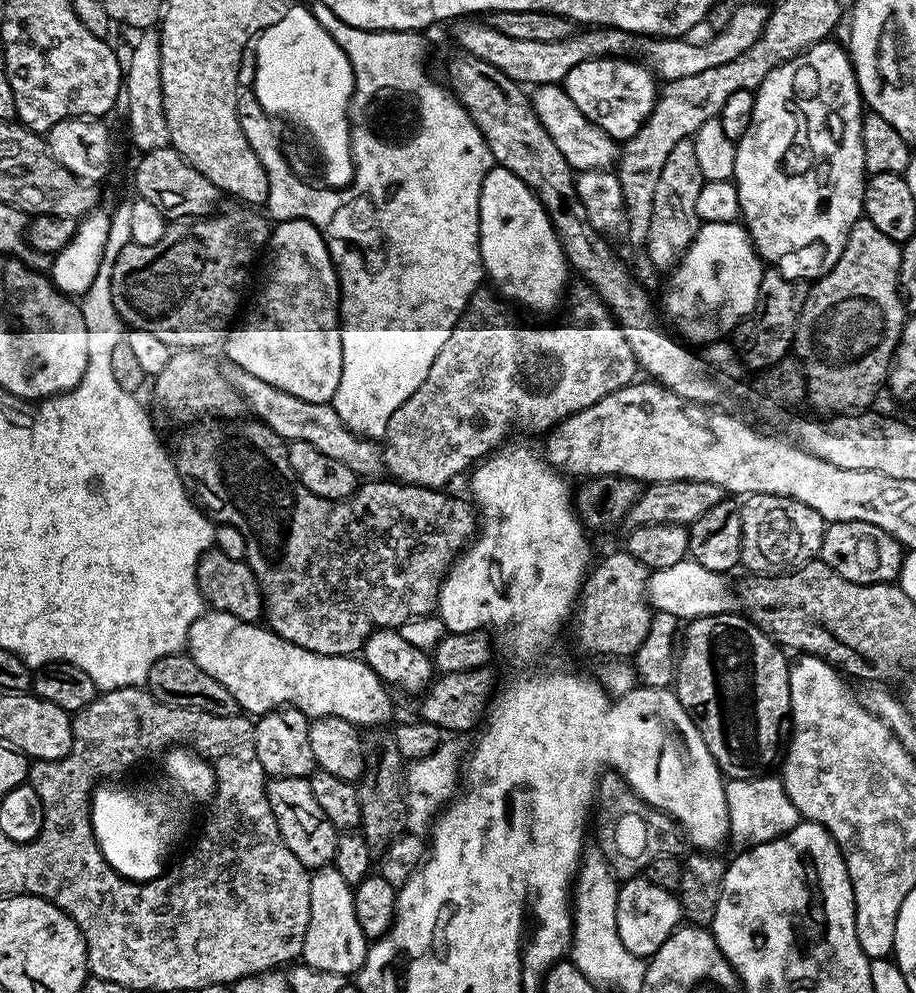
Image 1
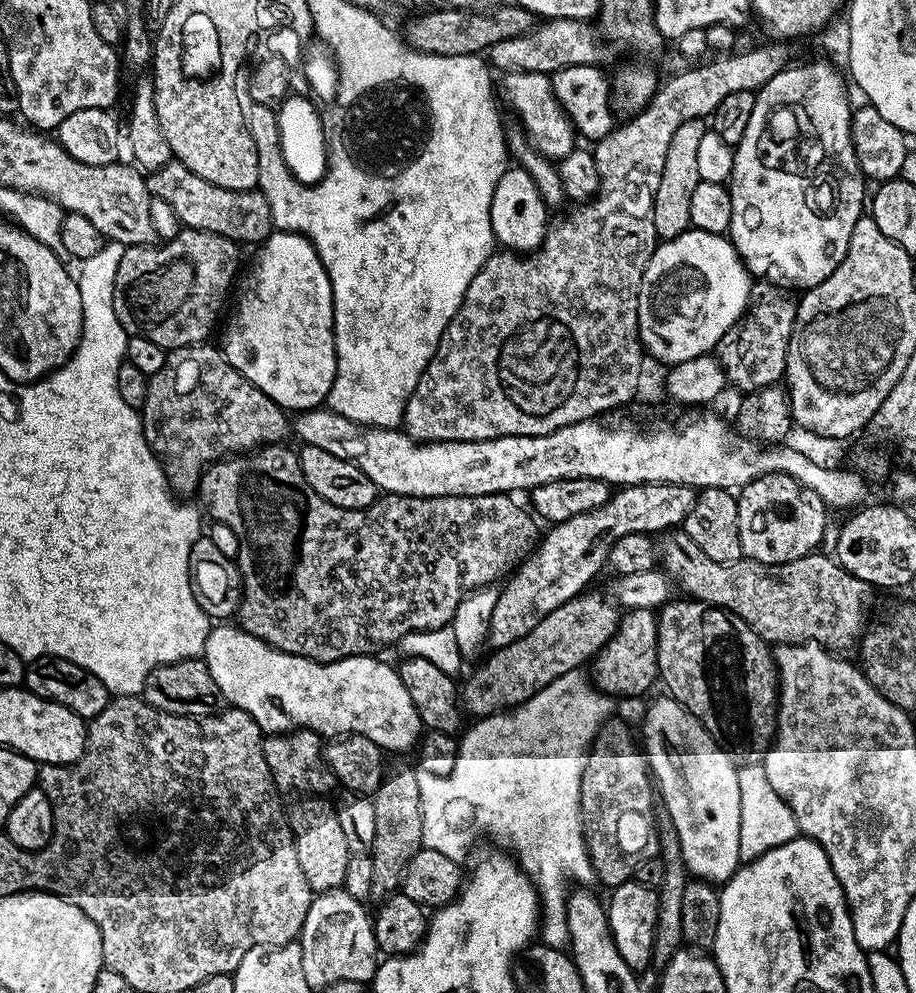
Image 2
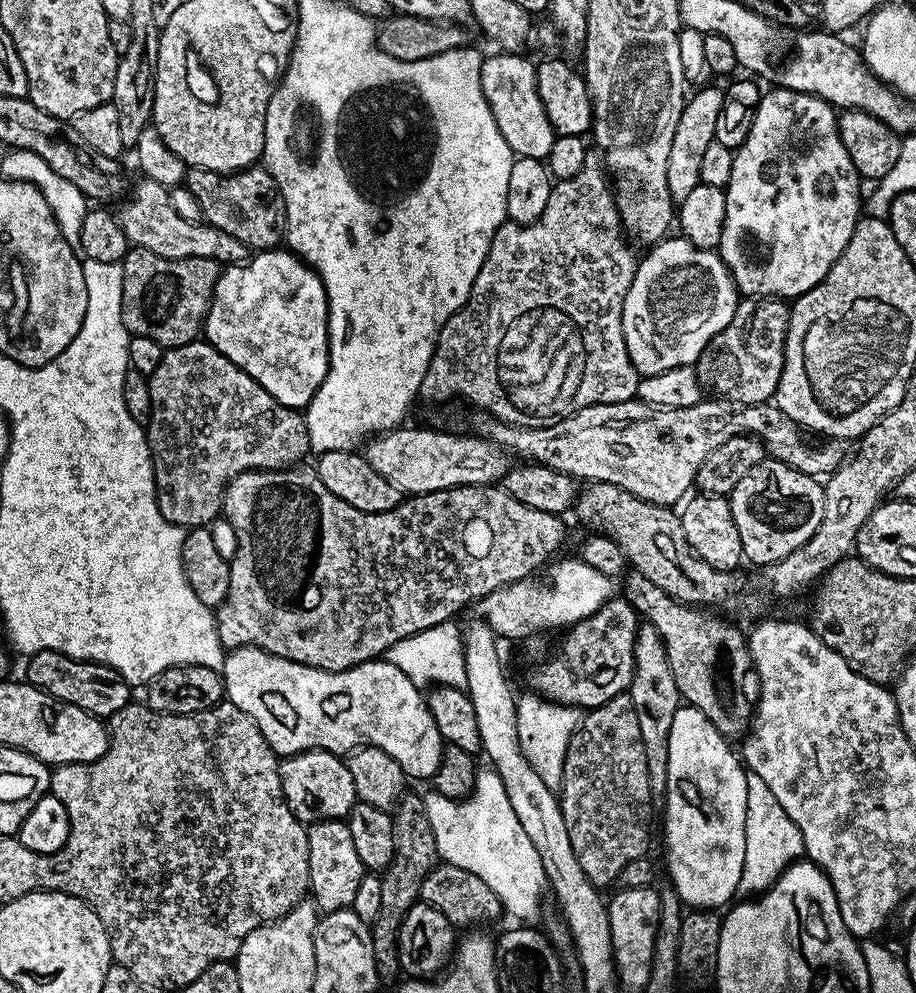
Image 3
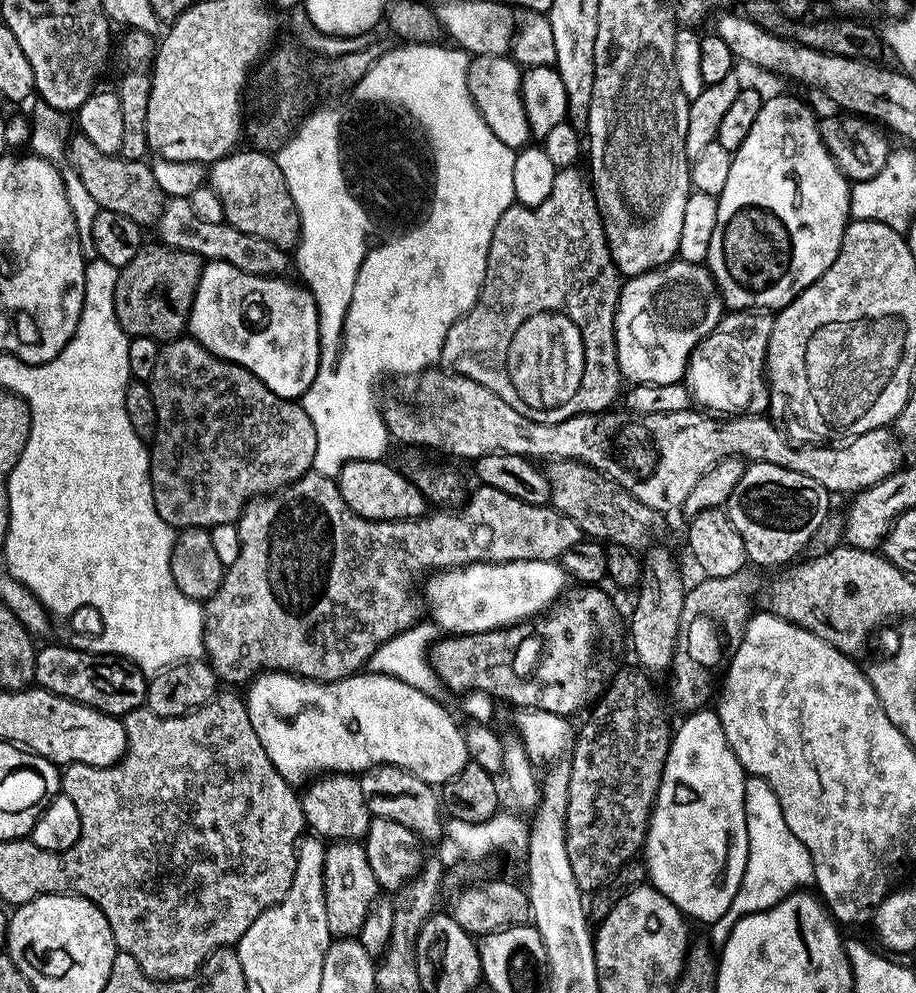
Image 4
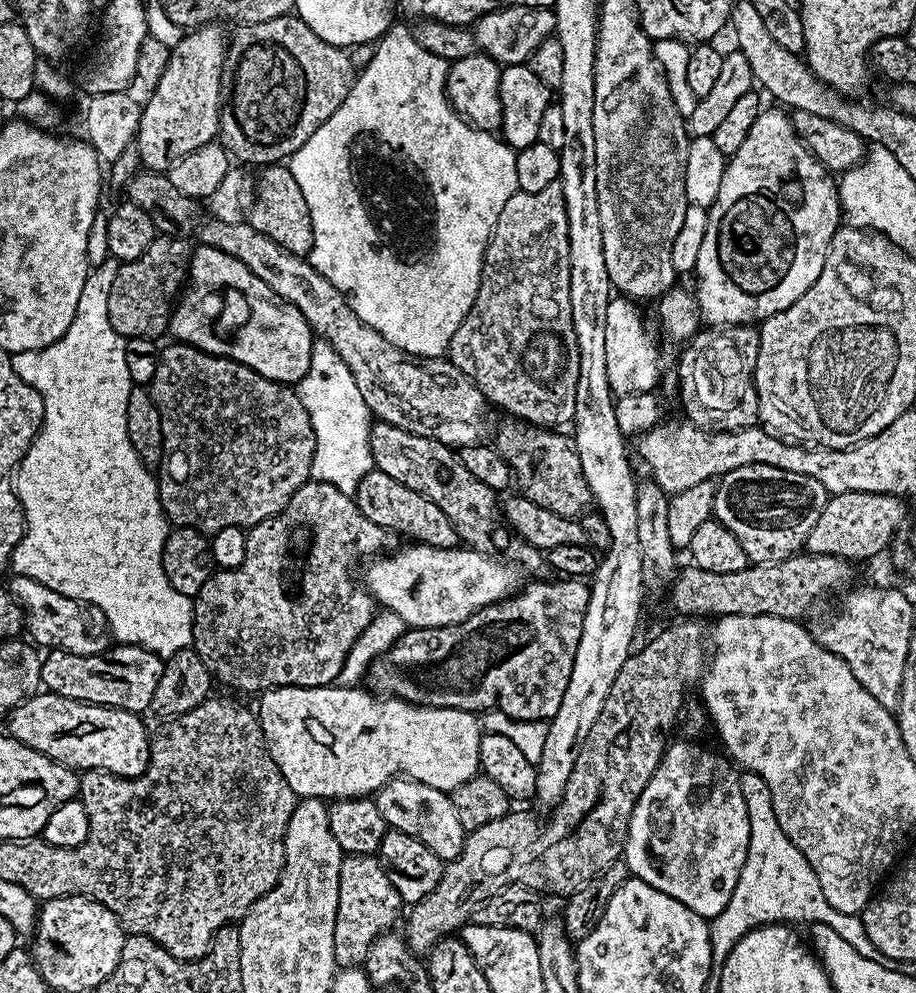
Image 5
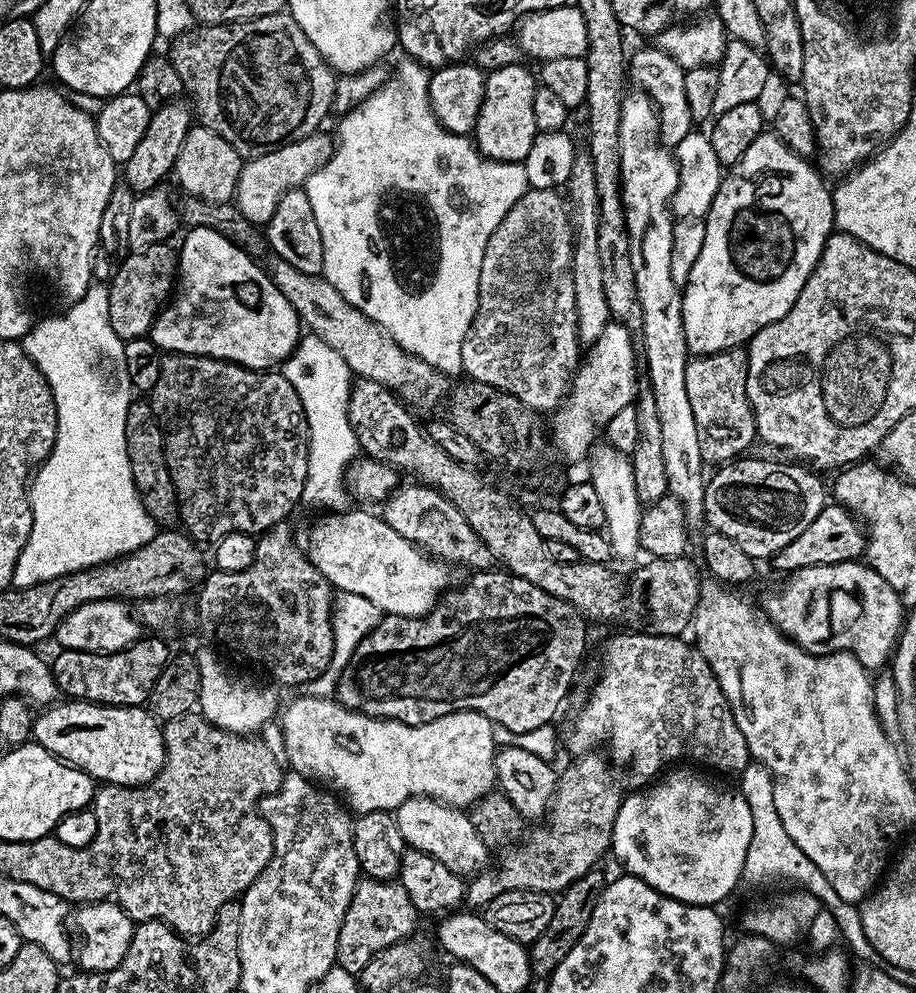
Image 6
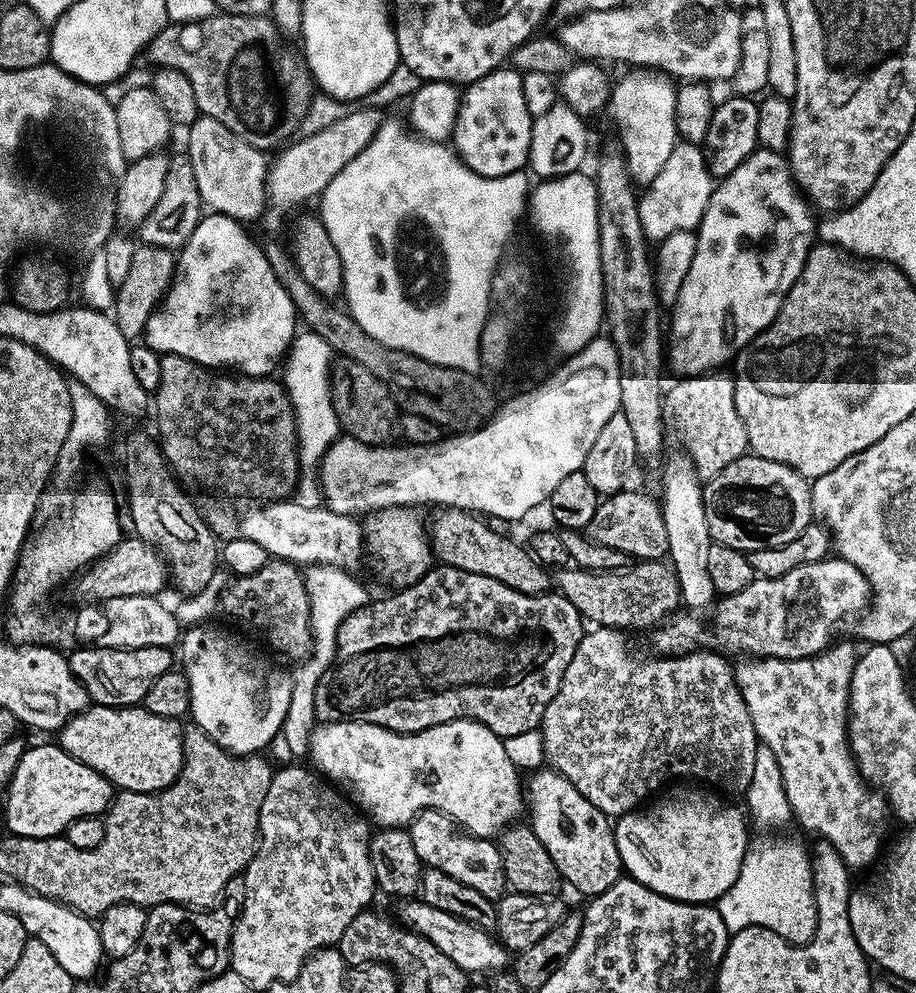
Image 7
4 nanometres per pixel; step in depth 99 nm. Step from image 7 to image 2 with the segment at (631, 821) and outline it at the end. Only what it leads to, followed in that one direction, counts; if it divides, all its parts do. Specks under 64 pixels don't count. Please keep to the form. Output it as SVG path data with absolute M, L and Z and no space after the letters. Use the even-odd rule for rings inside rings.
M663 699L654 701L644 716L642 751L654 777L655 787L659 795L660 792L664 795L663 803L678 821L684 861L690 866L694 865L695 879L723 886L742 863L738 846L738 830L742 822L742 802L738 795L736 773L738 764L677 700Z

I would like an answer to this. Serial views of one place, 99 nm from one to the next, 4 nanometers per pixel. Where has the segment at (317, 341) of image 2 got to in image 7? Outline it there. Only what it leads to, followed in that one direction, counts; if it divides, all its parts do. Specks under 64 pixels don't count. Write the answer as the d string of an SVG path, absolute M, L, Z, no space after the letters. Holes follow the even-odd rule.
M219 214L205 215L198 222L194 234L190 234L184 247L179 249L168 295L148 320L148 328L143 334L148 347L161 354L193 360L206 368L235 370L246 376L267 377L271 373L268 371L281 363L293 343L296 324L298 328L296 307L282 282L278 282L274 270L270 270L263 247L259 243L256 245L244 233L244 228L241 221Z

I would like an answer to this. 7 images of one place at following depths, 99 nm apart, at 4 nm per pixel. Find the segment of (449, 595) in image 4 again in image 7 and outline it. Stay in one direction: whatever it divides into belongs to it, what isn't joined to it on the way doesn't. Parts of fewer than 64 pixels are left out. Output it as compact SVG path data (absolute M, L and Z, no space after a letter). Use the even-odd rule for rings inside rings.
M292 498L249 508L252 509L248 512L248 524L240 524L237 528L226 509L212 508L206 512L208 527L220 538L232 533L242 538L250 538L250 542L258 542L258 546L262 546L262 550L266 550L269 557L288 560L297 566L330 564L339 569L352 570L360 560L360 551L365 551L365 531L361 521L355 516L331 512L326 506L298 506Z

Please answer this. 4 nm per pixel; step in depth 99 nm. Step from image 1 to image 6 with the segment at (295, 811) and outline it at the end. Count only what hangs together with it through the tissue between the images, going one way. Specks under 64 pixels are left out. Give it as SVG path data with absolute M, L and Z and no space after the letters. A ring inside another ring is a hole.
M361 879L354 890L354 898L350 898L350 906L346 910L346 918L342 918L342 930L338 930L338 950L336 951L336 964L342 970L353 974L367 966L375 956L391 947L400 940L407 940L413 935L416 928L418 913L410 902L410 894L396 880L370 880Z

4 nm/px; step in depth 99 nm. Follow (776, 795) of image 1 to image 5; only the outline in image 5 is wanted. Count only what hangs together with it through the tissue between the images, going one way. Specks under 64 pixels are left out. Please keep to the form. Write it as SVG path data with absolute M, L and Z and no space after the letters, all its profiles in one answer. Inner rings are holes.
M744 772L740 777L742 798L746 798L746 814L750 818L750 842L746 850L746 862L738 874L738 882L734 886L734 894L730 894L730 902L722 910L722 914L711 917L710 942L712 943L712 966L719 970L726 962L730 950L748 932L755 928L765 928L768 924L782 924L792 920L809 920L812 924L821 924L829 928L829 933L838 938L846 938L862 958L870 958L870 962L878 962L878 966L893 967L893 960L886 958L870 942L866 934L866 926L859 915L842 914L826 902L826 894L822 894L822 886L818 882L818 874L806 862L806 858L786 838L782 826L778 826L778 818L774 814L774 802L770 794L770 786L758 778L758 774Z

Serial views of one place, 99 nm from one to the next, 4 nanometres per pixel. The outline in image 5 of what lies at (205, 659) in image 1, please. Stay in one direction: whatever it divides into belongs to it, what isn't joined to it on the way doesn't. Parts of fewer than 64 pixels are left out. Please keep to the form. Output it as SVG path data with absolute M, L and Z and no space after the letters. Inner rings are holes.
M329 686L327 688L269 688L259 697L260 708L258 715L260 718L260 729L264 735L264 741L268 747L270 758L278 766L282 778L294 790L297 798L315 798L325 802L338 800L354 800L357 798L368 798L379 792L380 788L389 780L397 779L398 774L409 780L417 780L426 786L434 786L438 790L451 793L462 782L466 782L472 776L480 772L480 738L482 727L475 715L471 712L454 710L453 708L421 708L418 704L408 704L405 700L395 698L385 698L377 696L363 687L339 687Z

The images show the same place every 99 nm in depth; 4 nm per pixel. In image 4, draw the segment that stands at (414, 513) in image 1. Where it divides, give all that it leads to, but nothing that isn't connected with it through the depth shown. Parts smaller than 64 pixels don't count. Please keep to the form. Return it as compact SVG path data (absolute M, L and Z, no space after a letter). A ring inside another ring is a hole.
M315 470L298 478L293 484L287 484L278 492L250 500L241 512L240 519L235 523L240 543L238 559L227 565L218 590L202 604L204 656L207 663L212 665L217 681L224 683L225 680L228 683L225 685L228 686L236 686L232 684L244 686L261 672L291 672L293 676L300 676L304 680L321 682L344 680L347 676L355 676L367 665L368 659L384 642L394 638L399 632L406 631L421 619L422 596L418 591L418 585L425 574L446 568L463 568L466 564L501 564L515 560L559 561L560 556L566 554L566 550L570 550L570 546L585 539L584 532L578 526L578 522L574 522L574 518L566 518L566 514L562 514L548 504L531 504L525 500L510 498L510 494L502 494L502 490L494 490L487 486L480 486L477 489L468 501L465 499L455 510L429 510L423 516L409 520L367 520L354 514L354 510L350 510L350 506L342 502L342 494L338 490L335 479L331 476L323 476Z

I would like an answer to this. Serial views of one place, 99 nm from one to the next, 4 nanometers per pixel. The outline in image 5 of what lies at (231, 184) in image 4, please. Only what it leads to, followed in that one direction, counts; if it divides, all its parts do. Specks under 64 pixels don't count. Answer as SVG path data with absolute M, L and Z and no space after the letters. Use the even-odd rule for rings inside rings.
M283 163L269 164L259 169L260 180L255 181L256 202L252 206L250 222L254 230L266 234L278 246L290 250L290 254L307 257L314 247L314 226L310 222L310 206L306 206L306 197L298 182L294 182L291 167Z

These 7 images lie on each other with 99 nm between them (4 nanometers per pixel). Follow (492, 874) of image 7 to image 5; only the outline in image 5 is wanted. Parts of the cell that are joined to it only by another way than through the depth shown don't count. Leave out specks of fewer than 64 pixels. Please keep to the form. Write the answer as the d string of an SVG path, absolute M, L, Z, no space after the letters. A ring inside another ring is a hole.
M397 778L384 784L379 792L375 793L374 799L391 831L410 834L410 838L418 838L422 846L434 850L436 857L445 862L454 860L462 854L466 830L462 822L458 822L458 810L454 810L449 793L434 786L426 786L417 780Z

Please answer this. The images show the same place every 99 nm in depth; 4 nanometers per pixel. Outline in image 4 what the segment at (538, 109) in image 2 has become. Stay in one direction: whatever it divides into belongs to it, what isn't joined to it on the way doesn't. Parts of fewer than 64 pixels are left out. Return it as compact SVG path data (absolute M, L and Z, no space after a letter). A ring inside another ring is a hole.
M472 56L468 61L466 82L478 114L486 118L486 126L494 130L494 138L506 142L513 150L519 150L529 143L532 128L528 125L526 110L520 93L521 65L507 56Z

